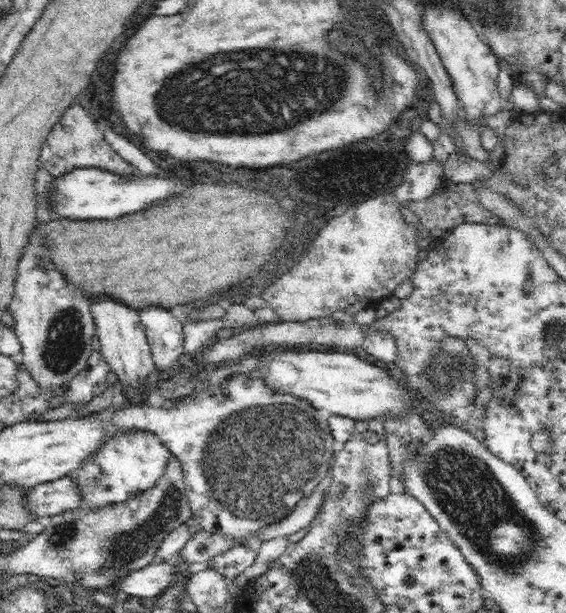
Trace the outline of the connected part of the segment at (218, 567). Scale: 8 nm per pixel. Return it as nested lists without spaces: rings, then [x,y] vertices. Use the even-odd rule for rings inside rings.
[[[230,547],[212,558],[208,558],[206,564],[208,569],[218,571],[224,580],[232,581],[236,576],[242,574],[242,571],[253,564],[256,547]]]

